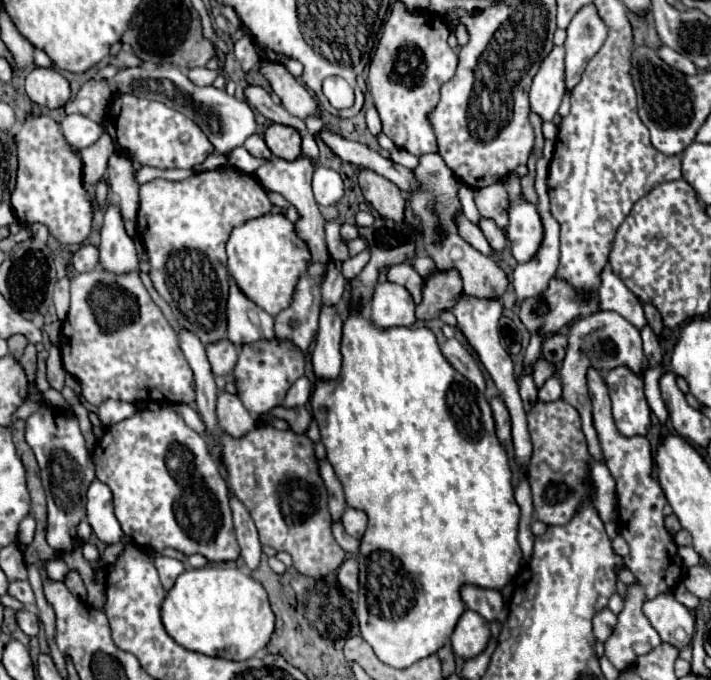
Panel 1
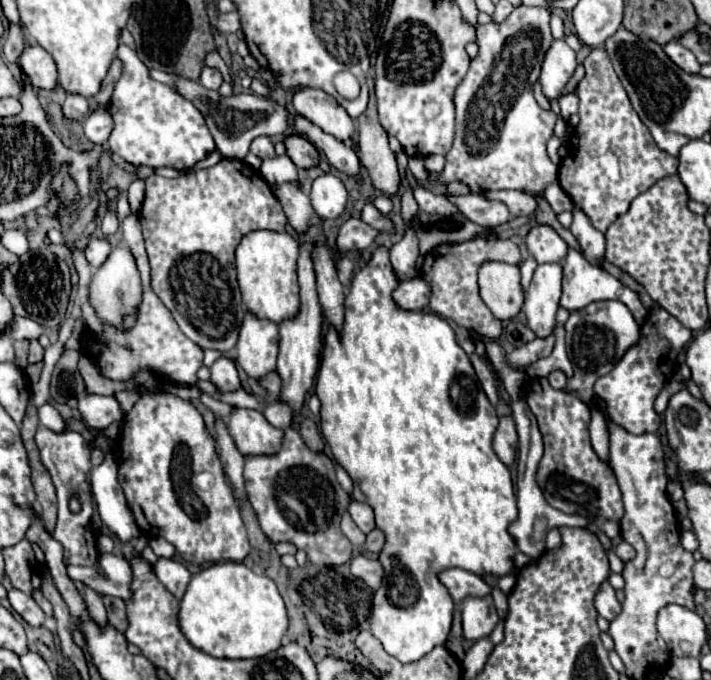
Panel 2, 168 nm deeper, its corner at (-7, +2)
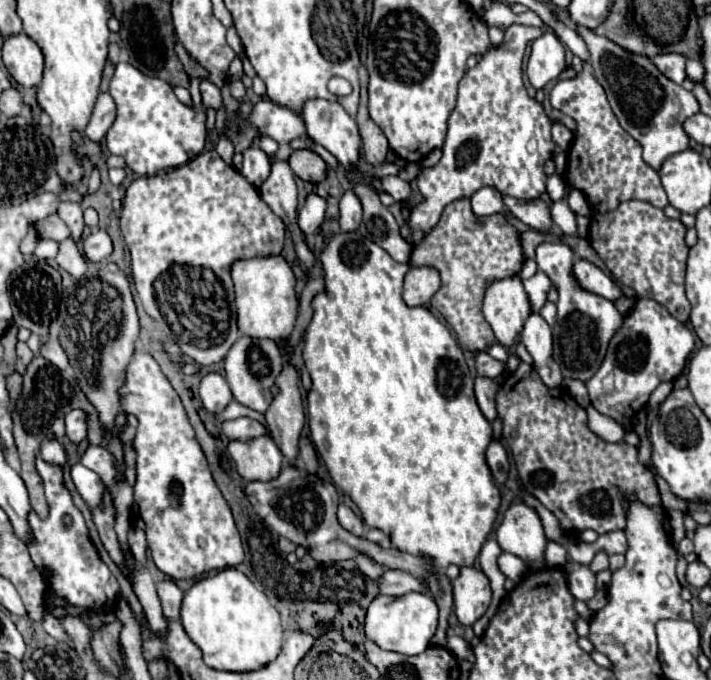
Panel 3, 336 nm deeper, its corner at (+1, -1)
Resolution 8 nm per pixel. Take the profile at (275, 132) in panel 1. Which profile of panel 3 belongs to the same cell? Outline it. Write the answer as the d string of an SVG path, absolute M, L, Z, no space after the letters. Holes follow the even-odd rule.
M294 150L288 158L292 172L312 184L318 184L326 178L326 162L312 150Z

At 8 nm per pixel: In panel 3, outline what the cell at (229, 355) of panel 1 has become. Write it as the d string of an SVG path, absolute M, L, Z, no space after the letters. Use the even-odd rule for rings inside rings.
M220 374L202 376L200 398L202 398L204 408L210 414L214 414L214 416L220 414L232 402L232 392L230 392L230 386L228 386L226 378L220 376Z

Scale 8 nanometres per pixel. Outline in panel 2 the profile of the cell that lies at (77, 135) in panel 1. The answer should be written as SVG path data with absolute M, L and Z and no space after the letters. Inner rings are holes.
M92 111L84 121L84 135L88 141L102 145L112 133L112 115L108 111Z

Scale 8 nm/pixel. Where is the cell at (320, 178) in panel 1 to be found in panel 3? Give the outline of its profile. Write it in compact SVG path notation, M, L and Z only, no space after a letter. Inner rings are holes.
M308 194L304 206L298 212L298 228L304 234L312 234L324 220L326 202L318 194Z

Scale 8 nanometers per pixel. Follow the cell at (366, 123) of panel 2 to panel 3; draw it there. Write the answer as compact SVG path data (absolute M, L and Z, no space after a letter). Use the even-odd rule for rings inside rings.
M364 66L358 68L360 72L360 108L356 114L356 122L360 128L360 136L362 136L362 146L364 146L364 160L370 164L382 164L388 152L388 140L384 136L384 132L376 126L376 122L370 118L368 114L368 72Z

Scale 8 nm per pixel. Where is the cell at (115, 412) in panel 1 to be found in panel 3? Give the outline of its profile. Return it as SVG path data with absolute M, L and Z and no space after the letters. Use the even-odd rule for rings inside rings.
M72 410L64 416L66 436L72 444L80 444L86 438L86 414L82 410Z

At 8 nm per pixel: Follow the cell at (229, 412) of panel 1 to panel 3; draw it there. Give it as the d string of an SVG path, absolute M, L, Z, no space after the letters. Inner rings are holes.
M260 436L250 442L230 442L228 450L236 462L238 474L246 482L270 482L278 478L284 464L284 456L270 436Z

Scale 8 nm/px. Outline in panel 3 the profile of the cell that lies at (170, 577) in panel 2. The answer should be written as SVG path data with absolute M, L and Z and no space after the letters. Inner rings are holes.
M162 580L158 582L156 586L158 590L158 598L162 602L162 612L164 612L164 618L168 622L176 622L180 620L180 606L182 606L182 590L172 582L172 580Z

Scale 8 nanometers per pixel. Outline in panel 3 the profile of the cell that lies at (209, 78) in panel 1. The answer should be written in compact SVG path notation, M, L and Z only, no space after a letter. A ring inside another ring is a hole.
M204 80L204 82L200 84L200 92L202 92L202 104L204 104L206 108L220 110L220 106L222 106L222 94L220 94L220 90L218 90L212 82Z

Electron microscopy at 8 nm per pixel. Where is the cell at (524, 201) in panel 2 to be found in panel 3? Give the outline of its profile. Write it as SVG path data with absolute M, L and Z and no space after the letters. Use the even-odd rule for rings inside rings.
M504 196L504 204L516 218L520 218L524 224L532 226L534 230L548 232L552 228L550 208L542 198L540 200L518 200L518 198Z

